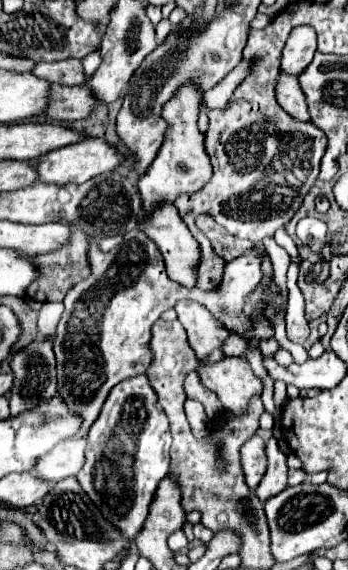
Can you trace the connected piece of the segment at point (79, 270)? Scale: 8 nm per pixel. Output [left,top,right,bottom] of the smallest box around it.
[27,229,91,303]

